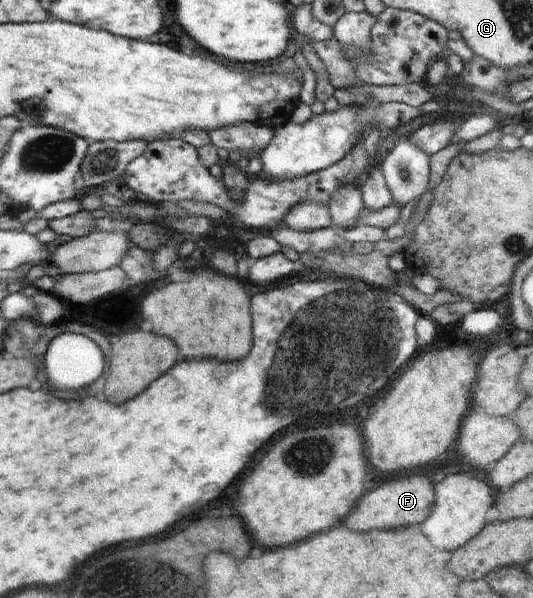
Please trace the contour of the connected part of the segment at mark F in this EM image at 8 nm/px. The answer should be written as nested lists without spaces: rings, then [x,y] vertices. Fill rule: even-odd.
[[[413,474],[407,476],[407,479],[389,481],[383,487],[373,489],[361,499],[357,509],[349,515],[347,527],[353,531],[377,531],[377,529],[399,529],[399,527],[423,523],[431,515],[435,505],[435,482],[429,477]]]

